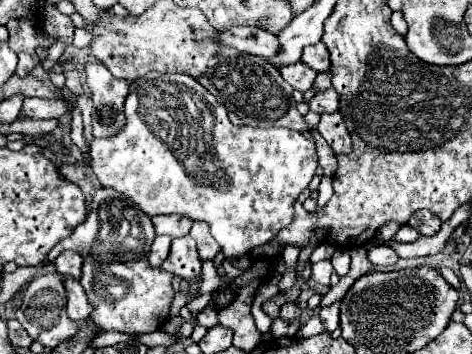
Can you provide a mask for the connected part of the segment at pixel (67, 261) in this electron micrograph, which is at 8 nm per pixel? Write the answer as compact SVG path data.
M73 250L61 252L55 260L57 272L61 272L65 276L73 276L73 278L81 278L81 264L83 264L83 258Z

